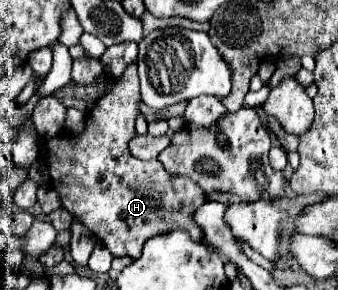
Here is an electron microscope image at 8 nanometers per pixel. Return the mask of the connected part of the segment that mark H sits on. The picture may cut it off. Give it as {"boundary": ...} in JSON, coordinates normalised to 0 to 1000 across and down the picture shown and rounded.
{"boundary":[[[388,217],[334,307],[257,390],[257,438],[240,466],[157,472],[115,528],[139,555],[186,714],[210,741],[228,741],[334,886],[388,879],[393,893],[417,879],[423,838],[470,803],[541,790],[577,831],[595,831],[571,734],[607,686],[583,631],[565,631],[541,603],[500,603],[470,548],[417,555],[382,528],[376,493],[399,459],[405,390],[411,266],[405,224]]]}

